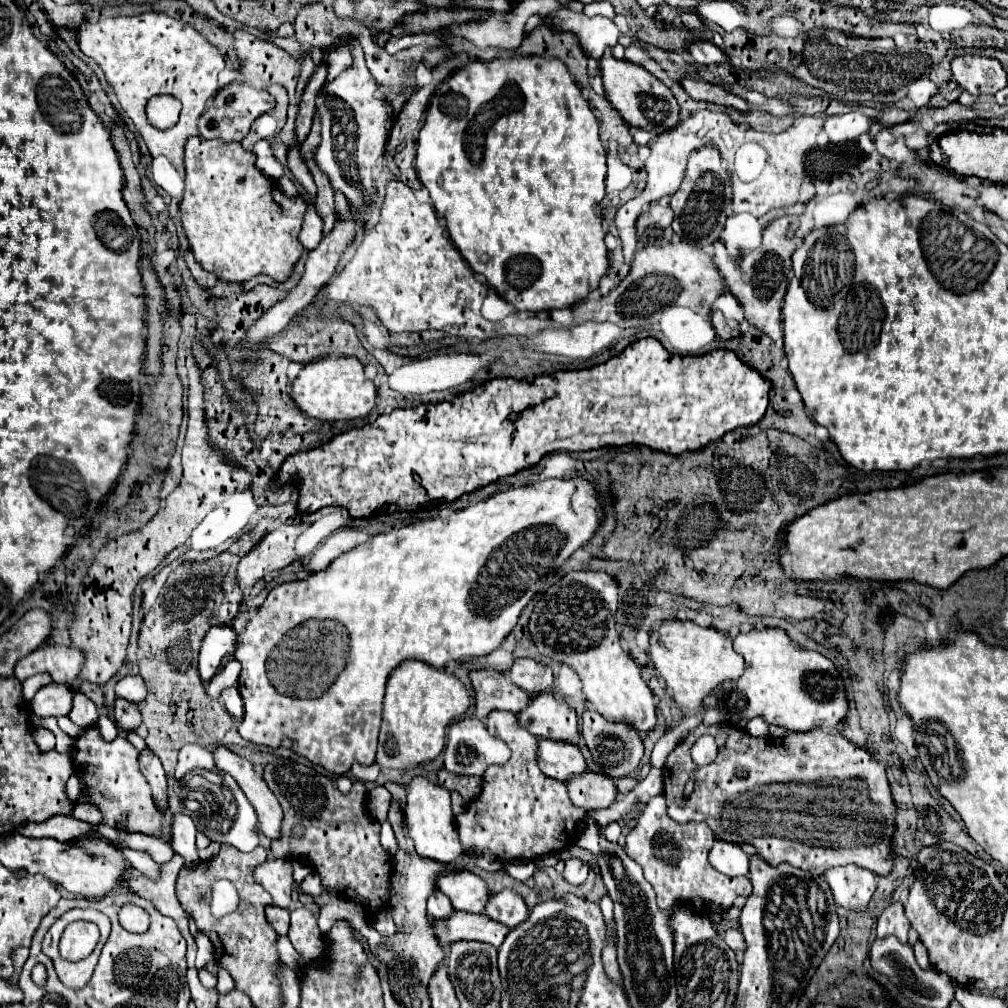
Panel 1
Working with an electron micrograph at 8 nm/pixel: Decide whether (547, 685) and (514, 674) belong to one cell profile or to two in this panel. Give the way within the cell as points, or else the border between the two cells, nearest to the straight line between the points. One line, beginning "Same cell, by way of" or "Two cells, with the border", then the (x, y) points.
Same cell, by way of (522, 680)

